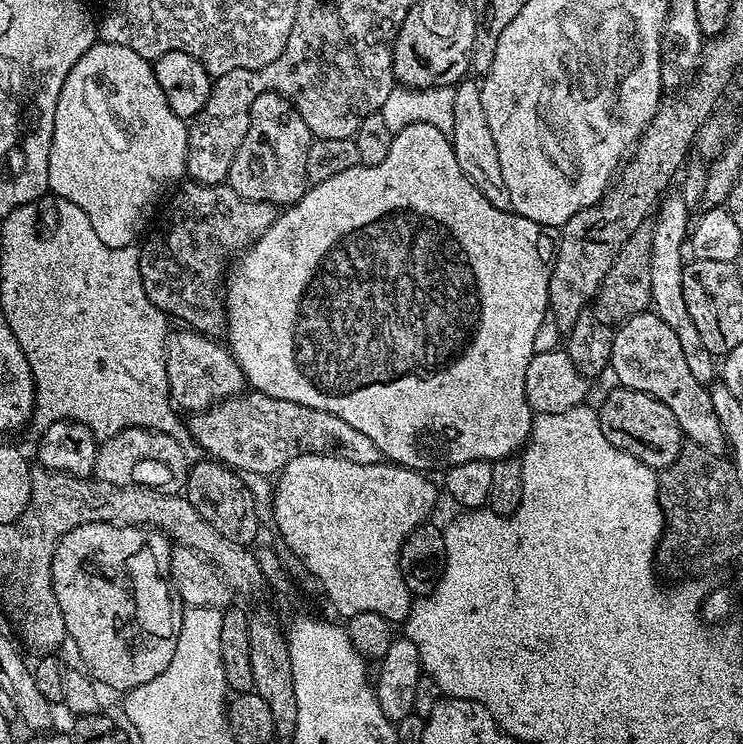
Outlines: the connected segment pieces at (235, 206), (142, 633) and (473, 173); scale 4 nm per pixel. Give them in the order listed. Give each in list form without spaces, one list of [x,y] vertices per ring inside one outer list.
[[[184,182],[167,200],[156,229],[154,224],[147,233],[148,241],[146,236],[138,248],[146,298],[150,298],[150,302],[154,302],[165,316],[177,316],[181,325],[194,332],[213,338],[223,337],[228,331],[226,296],[222,291],[226,273],[237,254],[251,248],[255,240],[270,230],[278,215],[277,205],[242,198],[242,194],[238,194],[227,182]]]
[[[83,524],[67,532],[58,542],[52,559],[54,598],[58,598],[62,610],[67,639],[76,643],[84,659],[83,667],[97,685],[105,684],[108,688],[117,688],[120,694],[127,694],[131,688],[158,678],[158,674],[170,666],[184,617],[184,608],[171,581],[172,549],[168,536],[157,528],[113,524]]]
[[[465,78],[454,87],[454,130],[450,139],[454,158],[458,158],[458,166],[462,166],[462,174],[466,174],[471,184],[478,186],[480,198],[493,208],[511,209],[506,169],[498,162],[494,134],[490,134],[490,125],[486,123],[486,110],[482,106],[480,86],[475,79]]]

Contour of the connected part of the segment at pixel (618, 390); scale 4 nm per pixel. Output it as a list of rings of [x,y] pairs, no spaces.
[[[619,386],[613,387],[613,389],[613,392],[606,393],[604,401],[598,404],[600,429],[602,434],[606,434],[606,442],[610,442],[618,450],[638,458],[646,466],[651,466],[653,463],[661,464],[662,467],[668,465],[668,460],[678,454],[686,443],[684,431],[678,426],[678,418],[674,418],[673,412],[670,411],[670,406],[658,402],[658,398],[654,398],[642,390],[630,390]]]

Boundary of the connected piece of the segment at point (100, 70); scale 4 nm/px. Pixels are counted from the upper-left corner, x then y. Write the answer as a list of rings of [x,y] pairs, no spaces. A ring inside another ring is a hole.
[[[103,42],[93,44],[90,50],[86,50],[86,54],[82,54],[82,58],[78,58],[78,62],[74,62],[70,74],[66,74],[66,82],[62,82],[62,94],[58,94],[58,110],[54,110],[54,134],[50,146],[48,187],[51,195],[66,198],[81,207],[82,210],[86,210],[86,218],[90,218],[90,226],[94,226],[94,234],[98,234],[98,238],[102,238],[102,242],[106,242],[106,246],[127,248],[135,245],[141,239],[142,233],[149,227],[148,215],[151,214],[152,207],[156,203],[159,205],[165,193],[185,179],[187,170],[188,124],[182,118],[178,118],[178,114],[174,114],[174,110],[170,110],[170,102],[166,102],[166,94],[162,94],[162,86],[158,86],[155,67],[149,60],[142,58],[142,54],[134,54],[134,50],[130,50],[126,46]]]

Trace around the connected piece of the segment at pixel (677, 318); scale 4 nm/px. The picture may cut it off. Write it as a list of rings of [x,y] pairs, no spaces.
[[[672,190],[661,199],[658,211],[652,224],[652,249],[650,250],[650,294],[652,295],[651,311],[656,313],[670,330],[674,330],[678,342],[682,346],[682,354],[686,354],[686,366],[690,366],[690,374],[698,378],[705,386],[711,385],[718,376],[718,360],[712,351],[702,342],[702,337],[690,319],[690,309],[686,306],[686,297],[682,294],[682,274],[686,263],[686,241],[690,236],[690,209],[686,206],[679,191]]]

